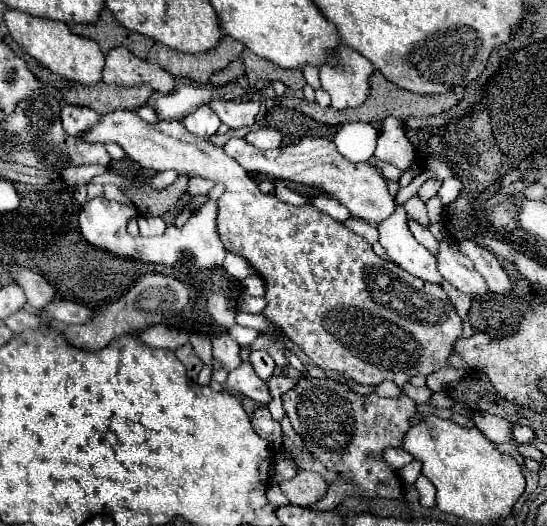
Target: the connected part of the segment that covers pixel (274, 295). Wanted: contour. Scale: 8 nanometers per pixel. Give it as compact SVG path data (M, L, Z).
M116 110L104 118L100 116L98 124L84 138L86 142L116 142L124 146L126 154L142 168L176 170L176 174L186 174L188 178L204 176L222 182L225 192L217 202L217 227L224 248L244 256L266 280L268 306L262 314L276 322L316 366L340 372L358 384L390 380L398 386L408 384L412 376L428 376L446 368L452 346L462 334L462 320L446 292L438 284L424 282L400 266L382 260L362 236L354 234L342 222L336 222L314 206L292 206L284 204L274 194L262 194L258 184L236 160L228 158L224 150L214 146L208 138L188 132L178 120L148 124L132 110Z

